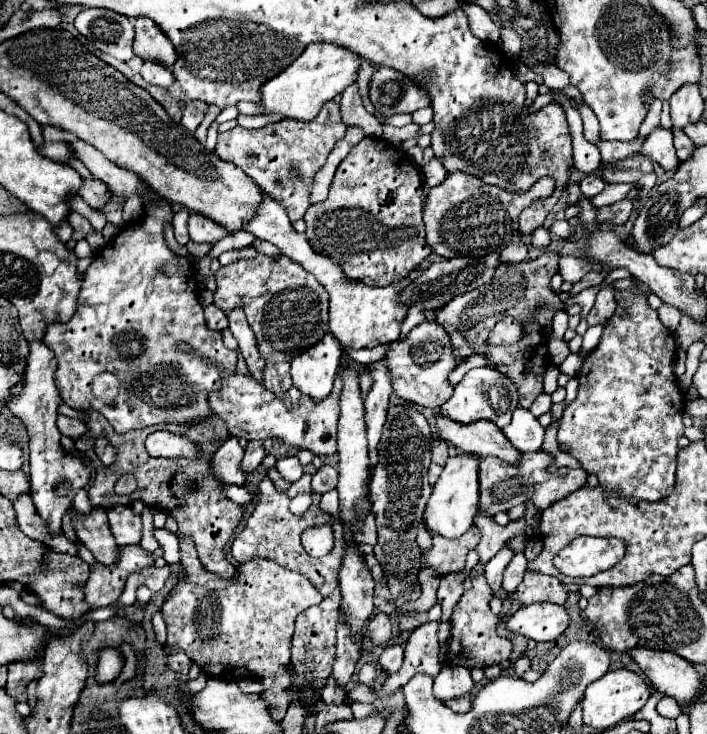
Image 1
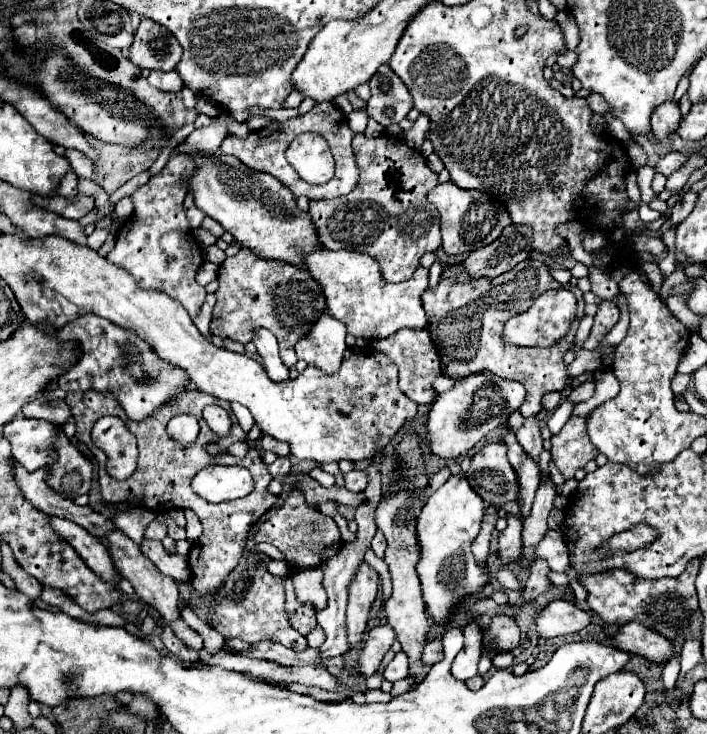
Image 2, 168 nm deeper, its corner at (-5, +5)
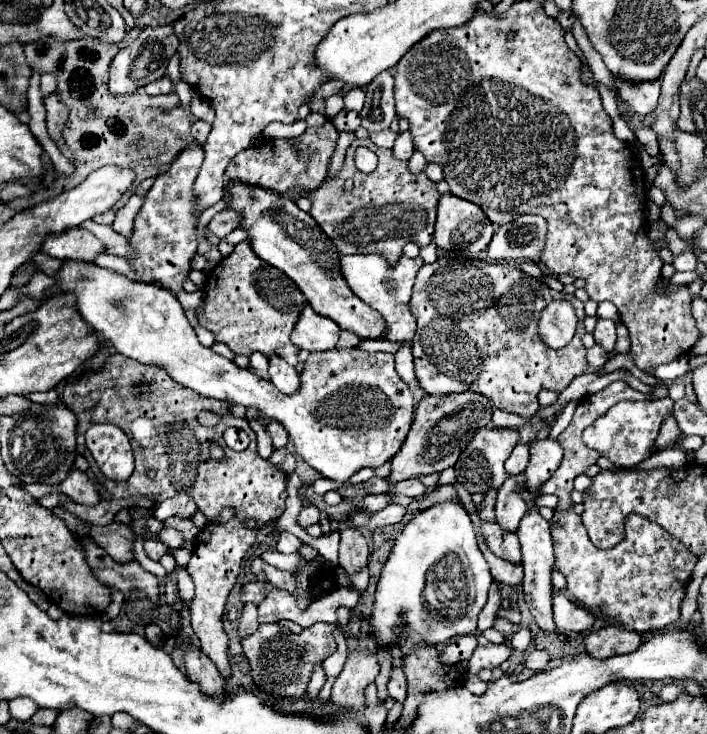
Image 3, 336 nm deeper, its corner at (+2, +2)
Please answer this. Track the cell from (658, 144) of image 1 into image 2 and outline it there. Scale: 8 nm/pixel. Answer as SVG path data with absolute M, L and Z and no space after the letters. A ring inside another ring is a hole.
M669 100L661 106L657 106L651 114L651 130L657 142L663 142L669 134L677 132L681 122L681 112L675 100Z

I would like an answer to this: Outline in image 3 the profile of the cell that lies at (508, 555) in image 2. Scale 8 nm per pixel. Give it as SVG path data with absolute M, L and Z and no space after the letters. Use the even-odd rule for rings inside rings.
M524 473L516 477L508 477L504 485L498 489L496 519L498 519L498 525L510 533L516 533L518 523L528 509L528 503L520 497L520 489L528 489Z

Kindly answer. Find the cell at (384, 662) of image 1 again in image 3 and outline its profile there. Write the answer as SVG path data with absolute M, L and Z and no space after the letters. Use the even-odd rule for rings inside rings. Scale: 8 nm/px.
M398 667L392 669L392 677L390 677L390 683L388 683L388 693L394 701L404 703L404 699L406 699L406 675Z

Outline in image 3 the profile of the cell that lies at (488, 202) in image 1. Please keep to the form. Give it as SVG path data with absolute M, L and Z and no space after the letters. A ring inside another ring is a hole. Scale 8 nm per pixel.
M446 193L440 197L438 221L436 221L436 233L434 233L434 243L440 249L466 251L470 255L478 255L488 247L492 235L494 235L494 225L490 223L490 219L484 215L484 211L478 205L464 201L452 193Z

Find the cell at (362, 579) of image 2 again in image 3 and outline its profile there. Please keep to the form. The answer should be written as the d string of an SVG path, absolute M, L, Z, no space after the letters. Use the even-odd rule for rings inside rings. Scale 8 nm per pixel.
M340 521L338 533L340 533L340 567L346 571L346 575L354 575L366 567L370 555L368 539L350 521Z

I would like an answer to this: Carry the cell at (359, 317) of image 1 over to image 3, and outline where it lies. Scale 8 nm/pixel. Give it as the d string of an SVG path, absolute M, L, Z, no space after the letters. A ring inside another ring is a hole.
M342 255L340 257L342 273L348 285L352 287L354 295L358 295L364 303L368 303L372 309L376 309L384 319L388 321L388 335L390 341L410 341L416 333L416 319L410 313L410 295L414 287L414 279L418 269L424 265L422 257L400 257L396 265L390 265L384 255Z

